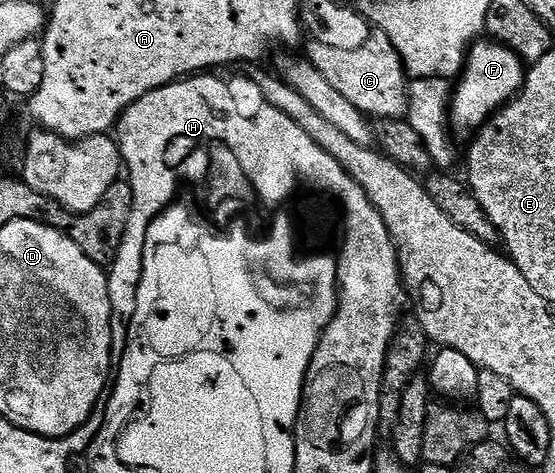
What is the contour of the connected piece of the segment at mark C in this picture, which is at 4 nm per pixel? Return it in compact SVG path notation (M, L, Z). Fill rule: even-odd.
M371 32L365 44L356 49L331 48L315 41L307 42L306 61L311 62L320 79L341 92L354 108L371 120L403 120L407 117L409 75L389 36Z

